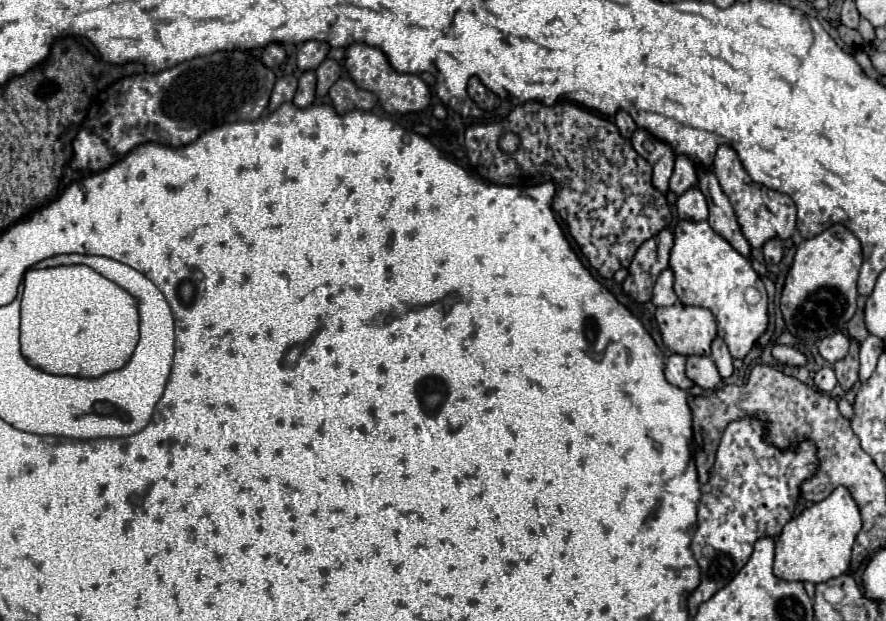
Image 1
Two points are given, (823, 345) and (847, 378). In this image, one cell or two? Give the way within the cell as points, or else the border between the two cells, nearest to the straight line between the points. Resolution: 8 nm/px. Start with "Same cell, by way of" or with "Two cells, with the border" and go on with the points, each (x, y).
Two cells, with the border (832, 366), (836, 362), (843, 360), (848, 355), (851, 341)

